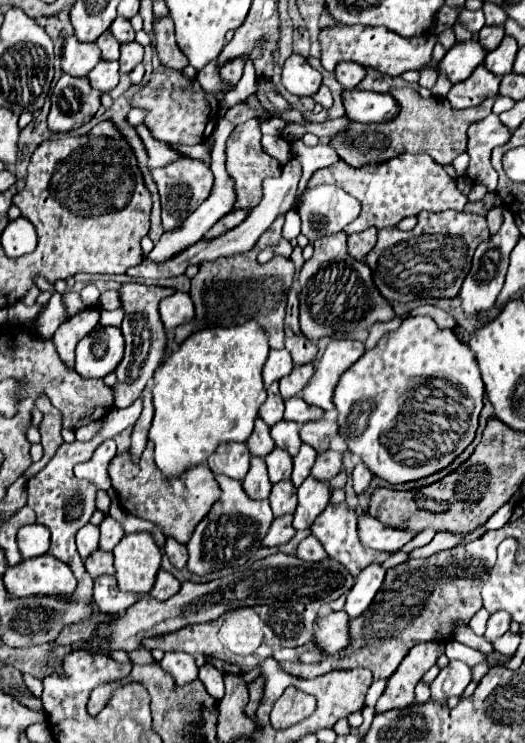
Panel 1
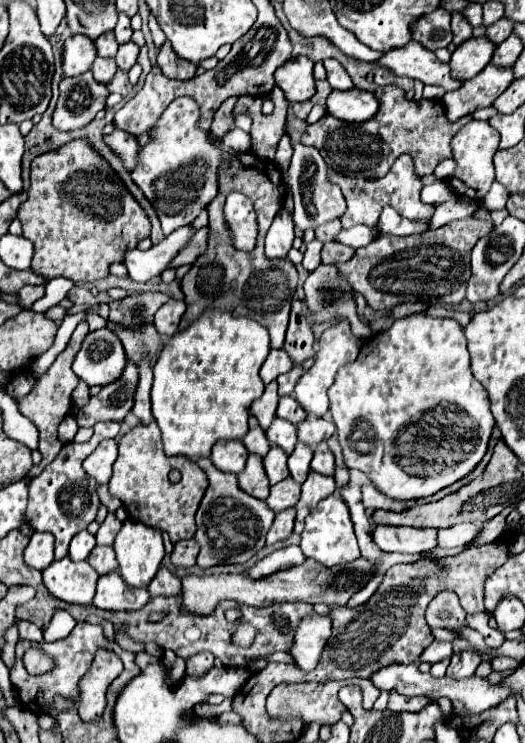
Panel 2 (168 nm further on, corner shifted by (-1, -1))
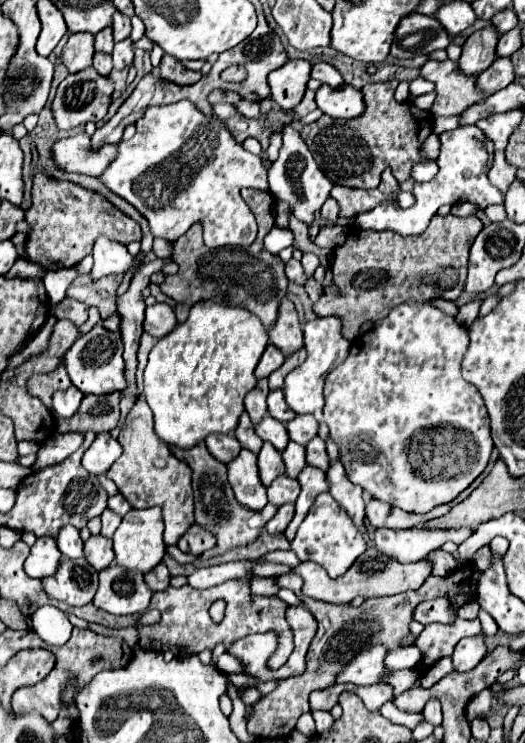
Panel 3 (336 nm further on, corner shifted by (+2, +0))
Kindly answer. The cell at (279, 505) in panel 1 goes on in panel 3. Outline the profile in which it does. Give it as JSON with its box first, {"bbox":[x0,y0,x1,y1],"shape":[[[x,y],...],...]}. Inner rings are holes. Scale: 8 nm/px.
{"bbox":[268,474,300,506],"shape":[[[282,474],[268,486],[268,502],[274,506],[282,506],[288,502],[294,502],[298,498],[300,484],[298,480]]]}

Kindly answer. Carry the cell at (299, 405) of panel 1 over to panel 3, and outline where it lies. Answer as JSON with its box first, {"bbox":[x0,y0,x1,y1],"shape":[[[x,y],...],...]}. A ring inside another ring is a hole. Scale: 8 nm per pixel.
{"bbox":[268,390,296,418],"shape":[[[272,390],[268,396],[268,412],[272,418],[276,416],[296,416],[294,410],[290,410],[290,406],[284,400],[284,392],[282,390]]]}

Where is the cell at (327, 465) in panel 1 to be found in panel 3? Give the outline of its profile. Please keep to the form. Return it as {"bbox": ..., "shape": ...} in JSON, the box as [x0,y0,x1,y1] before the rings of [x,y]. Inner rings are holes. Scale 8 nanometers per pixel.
{"bbox":[306,436,330,472],"shape":[[[320,436],[310,440],[310,444],[306,446],[306,462],[310,466],[324,470],[324,472],[330,466],[330,460],[328,460],[328,454],[326,454],[326,442]]]}

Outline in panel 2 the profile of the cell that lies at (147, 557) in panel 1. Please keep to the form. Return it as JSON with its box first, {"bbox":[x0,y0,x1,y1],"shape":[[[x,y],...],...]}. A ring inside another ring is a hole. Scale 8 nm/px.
{"bbox":[113,519,165,587],"shape":[[[133,519],[123,523],[113,547],[121,577],[129,587],[147,587],[165,555],[161,531]]]}

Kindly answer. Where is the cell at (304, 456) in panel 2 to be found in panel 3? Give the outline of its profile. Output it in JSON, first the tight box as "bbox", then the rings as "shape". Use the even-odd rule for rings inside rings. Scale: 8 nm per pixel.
{"bbox":[282,442,306,478],"shape":[[[290,442],[286,446],[286,450],[282,452],[282,460],[286,464],[286,474],[290,478],[296,478],[302,468],[306,466],[306,452],[304,452],[304,446],[298,446],[296,442]]]}

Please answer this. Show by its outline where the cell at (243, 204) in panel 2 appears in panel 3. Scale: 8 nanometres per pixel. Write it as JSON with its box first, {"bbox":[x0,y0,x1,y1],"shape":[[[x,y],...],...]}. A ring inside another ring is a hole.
{"bbox":[100,100,268,248],"shape":[[[180,100],[180,102],[174,102],[174,104],[168,104],[168,106],[150,106],[146,110],[146,114],[136,122],[136,136],[128,142],[120,142],[118,144],[118,156],[116,160],[110,164],[110,168],[106,168],[106,172],[100,176],[100,180],[106,182],[106,186],[116,192],[118,196],[122,196],[124,200],[128,200],[132,206],[136,206],[136,210],[140,214],[144,214],[150,222],[150,230],[156,238],[166,238],[166,240],[178,240],[178,236],[186,234],[186,230],[194,224],[194,222],[202,222],[204,224],[204,242],[206,246],[210,248],[224,248],[224,246],[242,246],[242,248],[248,248],[254,240],[256,240],[256,232],[258,232],[258,224],[256,224],[256,218],[254,214],[250,212],[250,208],[246,206],[246,202],[242,200],[240,196],[240,190],[242,188],[258,188],[258,190],[268,190],[268,180],[266,180],[266,168],[262,166],[262,158],[260,156],[254,156],[250,152],[246,152],[232,136],[230,132],[226,130],[224,122],[218,118],[218,116],[204,116],[190,100]]]}

